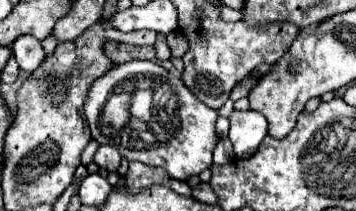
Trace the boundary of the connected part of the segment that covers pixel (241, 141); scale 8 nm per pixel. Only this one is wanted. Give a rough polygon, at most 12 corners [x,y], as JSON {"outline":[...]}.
{"outline":[[255,110],[231,116],[229,140],[237,158],[253,156],[267,136]]}

